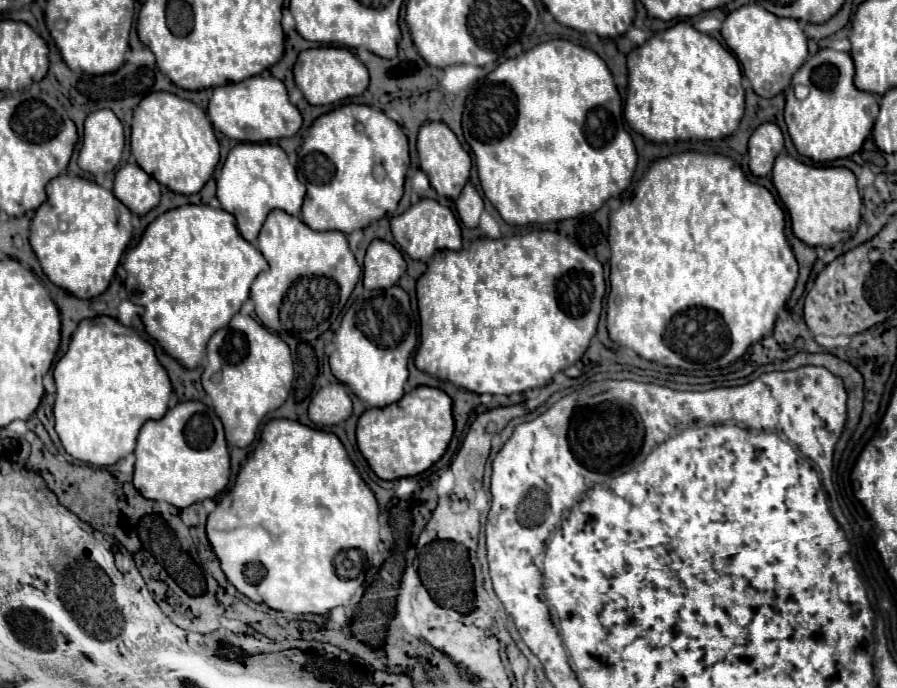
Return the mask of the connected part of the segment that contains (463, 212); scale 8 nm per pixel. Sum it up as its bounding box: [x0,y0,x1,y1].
[456,182,484,228]

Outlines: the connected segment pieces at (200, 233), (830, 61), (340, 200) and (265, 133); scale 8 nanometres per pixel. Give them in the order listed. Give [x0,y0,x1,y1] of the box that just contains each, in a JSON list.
[[122,206,268,368],[784,48,876,162],[298,104,408,234],[208,76,302,142]]

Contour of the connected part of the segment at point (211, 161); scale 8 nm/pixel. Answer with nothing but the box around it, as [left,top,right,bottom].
[130,92,220,194]

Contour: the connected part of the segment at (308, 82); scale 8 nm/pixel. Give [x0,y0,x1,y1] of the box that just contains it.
[294,46,368,106]

